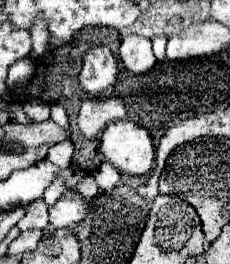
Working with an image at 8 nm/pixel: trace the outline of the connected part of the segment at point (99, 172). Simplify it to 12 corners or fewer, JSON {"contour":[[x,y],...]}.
{"contour":[[110,163],[94,171],[100,189],[104,191],[120,181],[118,173]]}

